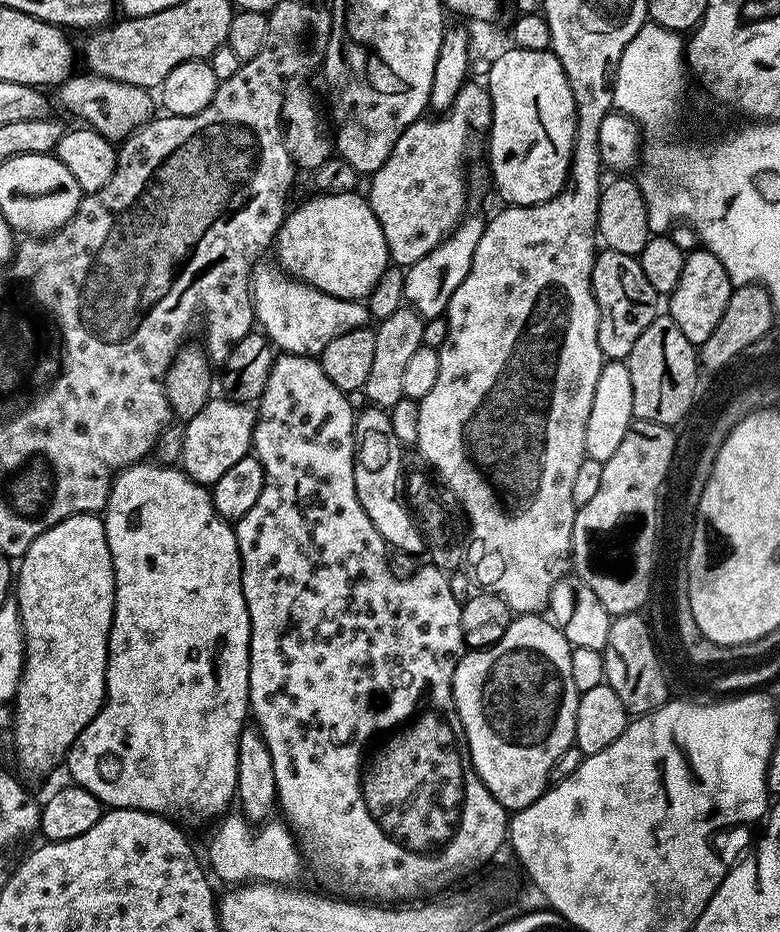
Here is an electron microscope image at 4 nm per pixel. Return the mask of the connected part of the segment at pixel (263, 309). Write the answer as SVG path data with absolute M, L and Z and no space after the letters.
M257 263L252 269L252 312L259 331L281 353L290 356L319 357L334 338L369 323L367 303L343 300L310 287L278 270L275 263Z

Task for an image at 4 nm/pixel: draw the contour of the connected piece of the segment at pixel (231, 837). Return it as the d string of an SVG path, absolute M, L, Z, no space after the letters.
M225 815L217 823L221 824L217 826L216 833L208 840L208 860L212 863L217 878L225 880L225 885L228 886L253 882L288 886L296 882L300 876L302 852L291 827L283 819L272 818L261 823L257 827L261 828L255 832L251 828L253 825L243 815L232 815Z

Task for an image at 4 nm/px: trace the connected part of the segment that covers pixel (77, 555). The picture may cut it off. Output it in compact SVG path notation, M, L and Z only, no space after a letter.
M90 512L71 515L40 534L19 559L14 600L24 636L24 666L12 704L14 752L21 772L40 778L63 763L78 734L97 716L107 697L106 666L116 604L116 572L103 519Z

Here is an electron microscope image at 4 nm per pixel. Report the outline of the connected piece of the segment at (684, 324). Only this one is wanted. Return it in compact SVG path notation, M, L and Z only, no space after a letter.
M707 250L689 251L684 258L682 278L678 278L678 286L670 293L666 308L672 321L686 334L693 346L699 346L714 334L714 326L718 326L718 318L722 318L722 310L726 310L726 302L730 302L730 294L734 287L732 279L726 274L726 266L718 262L714 253Z

